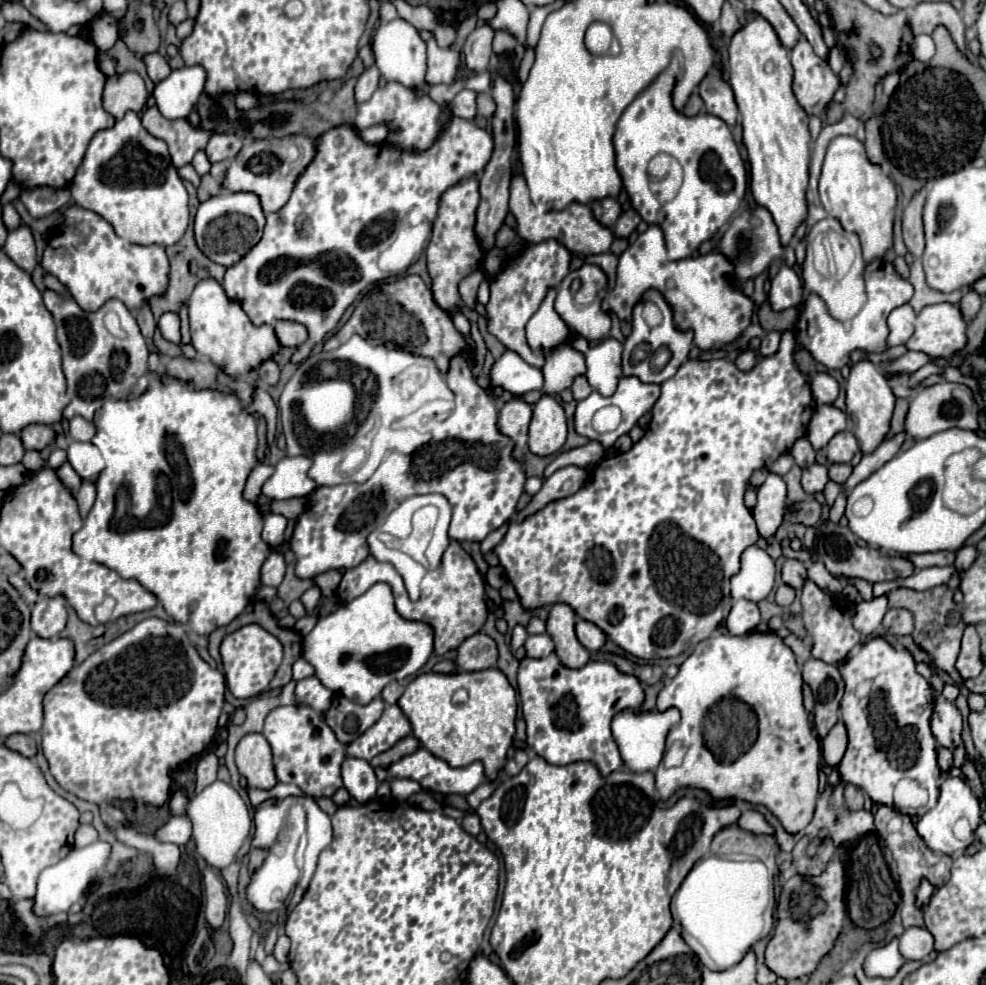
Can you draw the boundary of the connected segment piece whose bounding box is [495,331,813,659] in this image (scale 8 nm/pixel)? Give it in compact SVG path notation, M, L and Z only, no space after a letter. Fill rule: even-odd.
M785 331L781 337L779 351L771 357L761 359L751 371L739 371L735 363L729 363L725 359L711 359L711 361L687 359L681 365L681 369L669 381L661 385L661 397L653 405L653 427L645 431L643 439L635 443L631 451L615 453L613 457L601 459L599 461L601 465L595 469L591 483L587 483L581 491L577 491L571 497L549 503L545 509L537 511L533 517L527 517L519 525L509 525L503 541L495 547L495 553L499 557L501 567L507 573L507 579L513 583L523 607L535 609L541 605L549 607L553 603L567 603L575 609L575 613L581 619L591 621L597 627L601 627L615 645L619 645L627 653L641 657L641 659L675 657L683 653L685 649L689 649L691 645L707 639L717 629L717 625L725 621L725 617L731 611L733 599L729 597L729 577L737 573L741 553L749 545L755 545L759 539L755 519L743 503L749 477L755 469L769 467L773 463L773 455L779 457L785 451L789 451L793 447L793 441L805 435L809 419L811 419L813 397L809 389L809 379L797 369L797 363L793 359L793 347L795 347L795 337L791 331Z

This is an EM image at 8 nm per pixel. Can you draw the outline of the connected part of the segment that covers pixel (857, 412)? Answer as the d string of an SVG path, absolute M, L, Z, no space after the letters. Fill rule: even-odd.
M865 359L851 365L851 373L845 385L845 395L847 395L847 415L851 419L851 433L857 437L861 451L871 453L889 433L893 405L895 405L891 387L885 381L885 377L881 377L881 369L873 365L869 359Z

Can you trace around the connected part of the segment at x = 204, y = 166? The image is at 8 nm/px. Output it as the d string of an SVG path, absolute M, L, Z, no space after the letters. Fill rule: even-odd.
M197 151L197 153L195 153L195 157L193 157L193 167L195 167L195 171L197 171L199 175L207 175L207 173L209 173L211 163L209 163L205 151Z

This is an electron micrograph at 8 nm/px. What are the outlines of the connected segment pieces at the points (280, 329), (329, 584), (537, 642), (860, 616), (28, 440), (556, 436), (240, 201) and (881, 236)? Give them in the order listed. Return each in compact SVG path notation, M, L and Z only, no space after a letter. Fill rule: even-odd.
M277 321L275 335L283 347L299 347L307 339L307 329L295 321Z
M327 571L327 573L321 573L321 575L315 577L315 583L319 585L319 589L323 591L325 597L333 595L333 591L339 585L339 581L341 581L341 573L339 571Z
M547 633L529 635L527 641L525 641L525 651L527 651L527 657L533 657L533 659L547 657L553 651L553 641L551 641L551 637Z
M887 595L873 597L869 601L861 601L855 607L853 627L863 635L871 635L881 627L885 611L887 611Z
M33 423L33 425L27 425L25 429L21 429L19 437L21 437L21 443L25 449L43 451L47 445L55 443L53 429L49 425L39 425L39 423Z
M543 395L533 405L529 425L529 451L535 455L551 455L563 447L567 439L567 419L561 403L553 395Z
M223 191L217 197L207 199L199 205L195 215L195 239L199 249L215 263L231 267L239 263L249 249L253 249L263 235L265 213L261 199L255 193L231 193Z
M839 135L829 143L819 177L819 197L825 211L835 217L845 231L853 231L859 235L863 257L867 263L873 259L881 259L885 251L891 249L897 189L879 165L869 165L865 147L857 137Z

